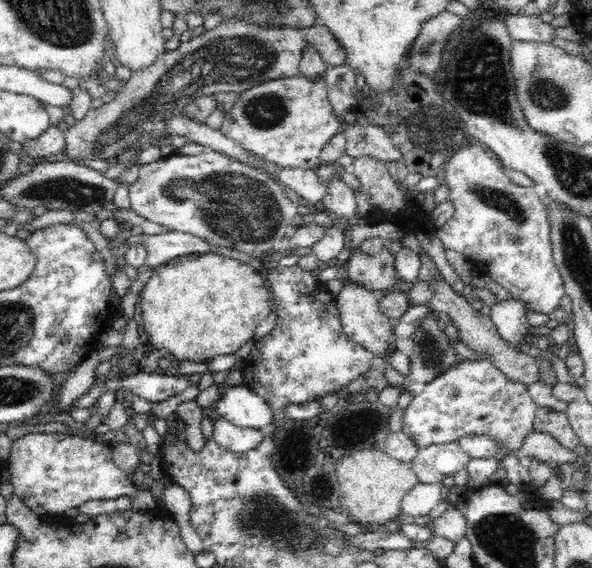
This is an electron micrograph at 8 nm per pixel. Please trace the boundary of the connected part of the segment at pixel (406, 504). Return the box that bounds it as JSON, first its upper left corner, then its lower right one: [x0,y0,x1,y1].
[400,483,441,517]

